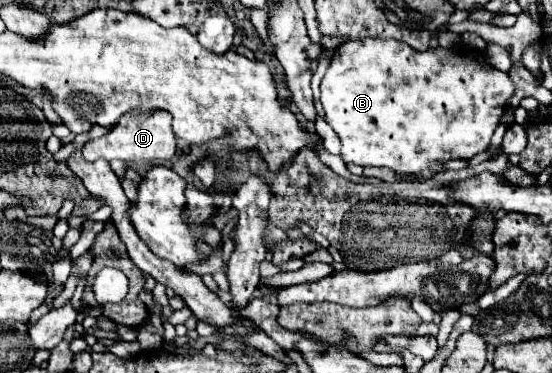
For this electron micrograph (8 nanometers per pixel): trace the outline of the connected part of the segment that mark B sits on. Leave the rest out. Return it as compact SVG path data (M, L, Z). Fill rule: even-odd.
M356 39L356 41L346 41L344 45L340 45L334 51L334 57L330 61L330 67L322 79L320 85L320 101L324 107L324 119L328 121L328 125L332 125L332 129L338 133L340 141L342 141L342 159L344 163L358 163L364 167L388 167L394 173L404 173L404 175L414 175L422 169L426 169L430 163L448 163L452 159L470 159L478 153L484 153L490 149L492 143L492 135L494 129L500 123L502 113L508 107L510 97L514 95L514 83L510 81L508 73L494 69L480 53L466 49L464 45L456 45L456 47L436 47L436 49L428 49L424 53L414 51L410 45L396 41L396 39Z

